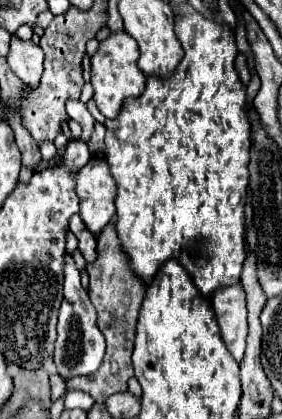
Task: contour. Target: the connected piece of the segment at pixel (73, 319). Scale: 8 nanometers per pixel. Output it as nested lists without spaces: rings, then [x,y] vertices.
[[[65,252],[65,262],[63,262],[63,272],[65,272],[65,288],[63,288],[63,304],[59,308],[59,322],[57,322],[57,342],[55,342],[55,364],[57,372],[63,378],[69,376],[81,376],[81,374],[91,374],[97,372],[103,354],[105,354],[105,338],[97,328],[97,312],[95,306],[91,304],[87,290],[81,286],[81,274],[71,258],[71,254]]]

